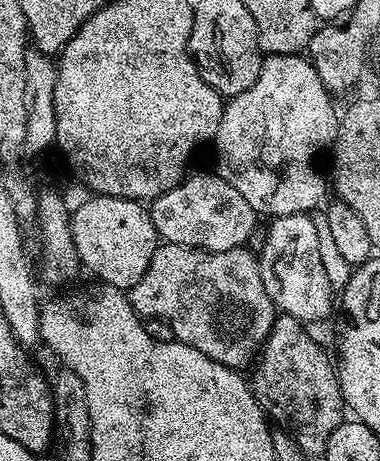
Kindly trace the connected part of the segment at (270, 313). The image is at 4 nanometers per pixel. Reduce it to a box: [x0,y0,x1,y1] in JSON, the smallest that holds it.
[130,243,278,370]

